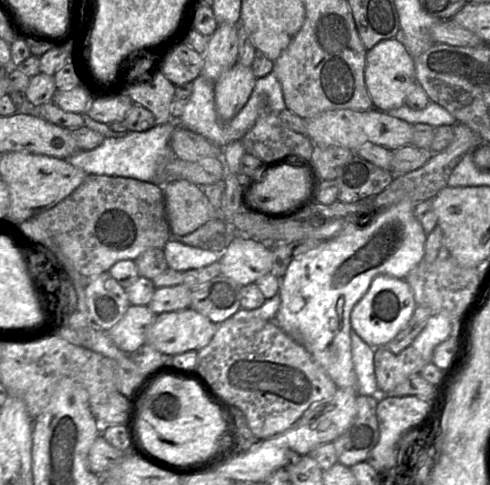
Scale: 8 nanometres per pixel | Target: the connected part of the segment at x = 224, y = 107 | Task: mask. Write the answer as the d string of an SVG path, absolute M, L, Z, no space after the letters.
M235 64L214 83L215 107L221 121L235 117L249 100L256 83L251 67Z

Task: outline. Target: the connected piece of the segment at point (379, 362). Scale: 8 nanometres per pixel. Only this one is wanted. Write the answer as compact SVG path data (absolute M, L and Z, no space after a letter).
M409 345L399 353L374 348L373 364L379 394L385 395L411 375L420 374L426 363L418 351Z

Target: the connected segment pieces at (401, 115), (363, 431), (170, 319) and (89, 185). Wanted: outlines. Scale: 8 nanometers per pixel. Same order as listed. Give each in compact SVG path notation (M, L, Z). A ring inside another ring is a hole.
M431 101L421 110L413 110L403 104L400 107L389 110L387 113L410 124L422 123L438 127L457 123L456 119L445 108Z
M357 394L356 413L351 426L332 442L338 463L351 468L366 461L379 439L377 403L378 397Z
M192 308L157 314L146 335L146 344L167 356L207 346L217 324Z
M88 175L72 194L33 218L44 226L63 255L85 278L108 272L120 260L134 260L147 249L163 248L173 238L165 211L163 186L133 178Z

